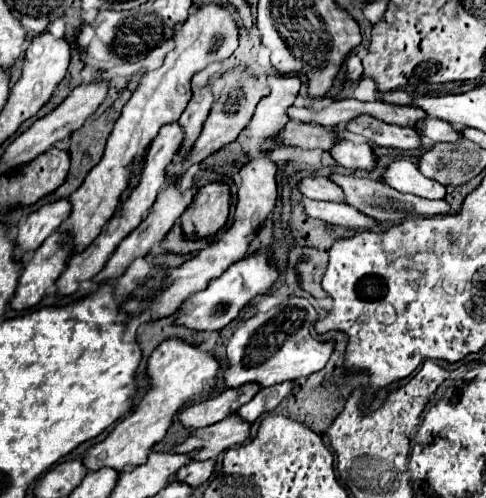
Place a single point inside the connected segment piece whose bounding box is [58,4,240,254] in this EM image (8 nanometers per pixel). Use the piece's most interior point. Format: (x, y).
(210, 33)

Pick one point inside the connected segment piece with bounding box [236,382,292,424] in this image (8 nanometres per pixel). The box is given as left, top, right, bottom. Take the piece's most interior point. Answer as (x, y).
(267, 399)

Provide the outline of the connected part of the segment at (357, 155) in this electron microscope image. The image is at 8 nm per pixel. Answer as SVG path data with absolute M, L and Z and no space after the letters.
M352 138L336 140L336 144L330 148L330 156L340 166L352 170L372 170L376 164L372 148L366 142L354 142Z

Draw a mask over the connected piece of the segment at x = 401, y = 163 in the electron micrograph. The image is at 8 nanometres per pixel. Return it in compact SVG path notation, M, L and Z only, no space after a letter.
M404 158L394 160L382 174L382 180L398 192L414 194L414 196L428 198L428 200L438 200L438 198L444 198L446 194L446 188L442 184L438 184L436 180L424 178L418 166Z

